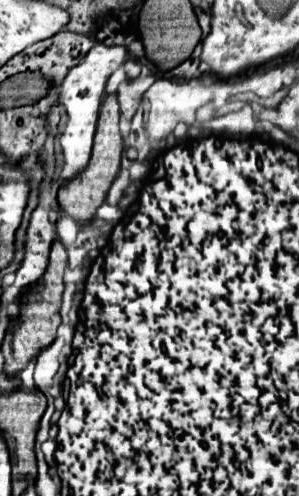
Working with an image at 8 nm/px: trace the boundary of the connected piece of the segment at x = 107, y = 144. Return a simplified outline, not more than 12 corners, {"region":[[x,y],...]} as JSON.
{"region":[[117,94],[103,96],[85,172],[59,188],[61,210],[91,220],[119,172]]}

